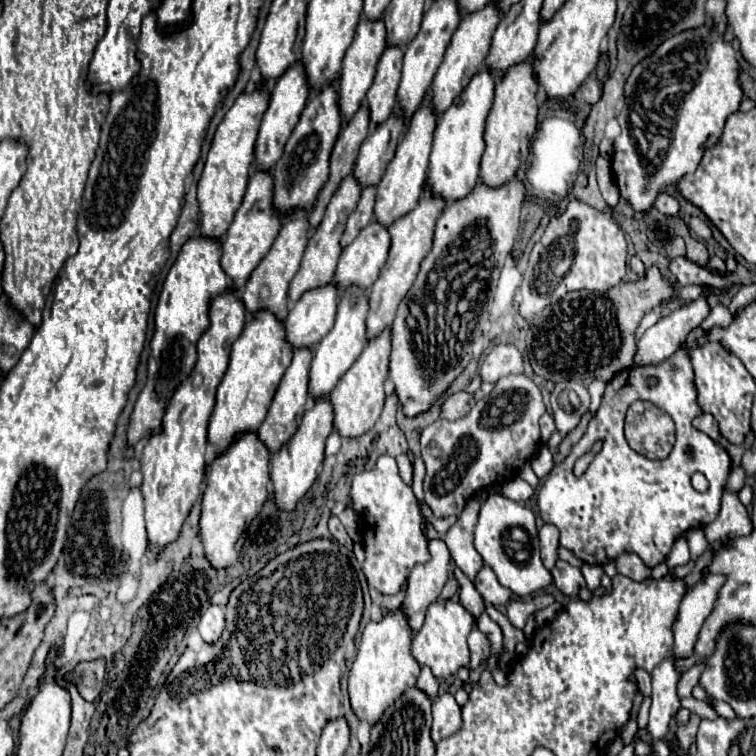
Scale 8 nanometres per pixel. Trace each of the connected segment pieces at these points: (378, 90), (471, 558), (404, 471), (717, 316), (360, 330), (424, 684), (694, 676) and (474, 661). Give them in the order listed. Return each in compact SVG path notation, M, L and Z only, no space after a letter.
M386 48L380 62L374 84L366 94L366 106L370 110L370 126L378 126L392 116L396 106L396 90L402 72L402 48Z
M480 496L468 500L468 504L464 506L462 514L458 516L458 522L444 534L444 542L450 550L450 556L454 558L456 566L470 578L474 580L476 572L484 566L482 556L476 552L472 538L474 538L474 526L478 520L478 512L480 512Z
M398 456L396 458L396 462L398 462L398 468L400 468L400 476L402 476L402 480L408 484L408 486L412 486L412 466L410 466L410 460L408 460L408 456Z
M719 303L713 308L706 320L702 322L701 327L705 332L709 332L714 327L726 328L732 322L733 315L727 307Z
M342 296L340 298L334 328L314 348L314 358L312 358L310 374L308 374L308 394L314 400L328 398L332 388L338 384L338 380L346 374L346 370L354 364L354 360L364 350L364 346L366 346L366 340L364 340L364 316L366 314L368 314L368 296Z
M422 668L416 686L418 686L418 688L420 688L432 702L438 698L438 680L432 676L430 668Z
M698 660L692 668L688 668L688 670L682 674L680 684L678 684L678 696L680 696L680 698L690 696L692 688L694 688L694 686L698 684L698 680L700 680L700 674L702 674L704 668L706 668L706 660Z
M476 626L472 628L470 636L468 636L468 646L470 646L470 662L466 664L468 670L476 670L480 666L480 662L484 662L488 658L488 648L490 642L486 638L486 634L482 634Z

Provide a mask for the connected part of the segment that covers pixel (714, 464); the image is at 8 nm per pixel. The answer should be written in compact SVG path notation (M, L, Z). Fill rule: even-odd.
M684 344L664 362L650 364L650 366L624 368L606 384L602 404L596 412L596 416L590 420L588 432L580 438L580 442L572 448L572 452L560 464L554 464L552 472L544 478L544 482L538 490L540 516L544 522L556 524L556 528L560 530L560 546L572 550L584 564L602 566L610 560L616 560L624 552L632 552L648 568L654 568L666 560L672 544L684 532L688 532L692 528L704 528L706 524L710 524L718 516L720 498L724 494L724 484L726 484L726 478L730 474L730 456L710 436L706 436L704 432L700 432L692 426L692 420L702 414L702 408L696 402L696 396L698 396L698 392L694 388L692 362L690 362L688 348ZM650 376L656 376L660 380L658 386L648 386ZM636 400L650 400L652 404L656 404L660 410L664 410L676 422L676 446L668 458L650 462L648 458L644 458L642 454L634 452L628 446L628 442L624 438L624 418L626 418L628 406ZM598 438L604 438L604 448L594 456L594 460L590 462L590 466L586 468L586 472L580 478L574 476L574 472L572 472L574 462L582 454L590 452L592 444ZM694 472L702 472L710 482L710 488L704 494L696 492L690 484L690 478Z

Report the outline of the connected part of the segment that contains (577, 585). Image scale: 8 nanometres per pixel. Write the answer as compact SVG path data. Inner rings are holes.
M558 560L556 566L550 572L554 576L554 584L566 596L578 596L580 588L586 586L580 568L576 568L576 566L572 566L572 564L564 562L564 560Z

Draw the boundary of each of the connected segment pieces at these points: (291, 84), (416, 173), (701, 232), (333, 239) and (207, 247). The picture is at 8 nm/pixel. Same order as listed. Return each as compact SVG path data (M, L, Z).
M300 62L288 68L288 72L274 84L272 90L272 100L268 104L268 110L264 112L258 138L256 138L256 148L254 148L254 170L258 172L270 172L272 166L282 158L284 144L290 138L294 126L298 124L300 112L308 100L308 88L304 88L304 76L300 76Z
M424 102L420 110L414 114L410 126L406 128L402 142L396 148L396 156L386 168L386 174L382 176L378 188L376 188L376 202L374 202L374 220L382 226L392 226L398 218L406 216L410 210L414 210L416 202L422 196L426 170L428 170L428 156L432 148L432 132L436 128L436 114L432 110L430 102Z
M694 218L694 220L692 220L692 224L690 224L690 228L694 230L694 234L696 234L696 236L700 236L700 238L704 238L704 240L712 238L712 228L710 228L710 224L708 224L706 220Z
M352 176L344 178L340 188L336 190L336 194L332 196L328 208L326 208L326 214L324 214L324 220L322 224L316 228L316 232L312 234L312 238L308 240L308 246L306 246L306 252L302 256L302 264L300 264L300 270L296 272L294 280L290 282L290 300L300 300L300 296L308 290L314 290L314 288L322 288L326 286L330 280L332 280L332 272L336 270L336 260L340 258L340 236L344 232L344 226L346 226L346 220L348 216L352 214L352 210L356 208L360 200L360 188L356 188L356 180L352 180Z
M202 236L190 238L184 244L172 270L168 272L164 288L158 298L158 308L156 308L158 322L154 312L156 330L150 340L148 376L128 420L128 428L126 428L128 446L134 446L146 436L162 432L162 418L174 390L186 378L190 378L194 370L196 342L200 340L204 330L210 326L210 320L208 320L210 302L216 296L224 294L226 288L228 288L228 276L224 276L224 270L220 268L220 242L216 240L216 244L212 244L212 240L204 240Z

